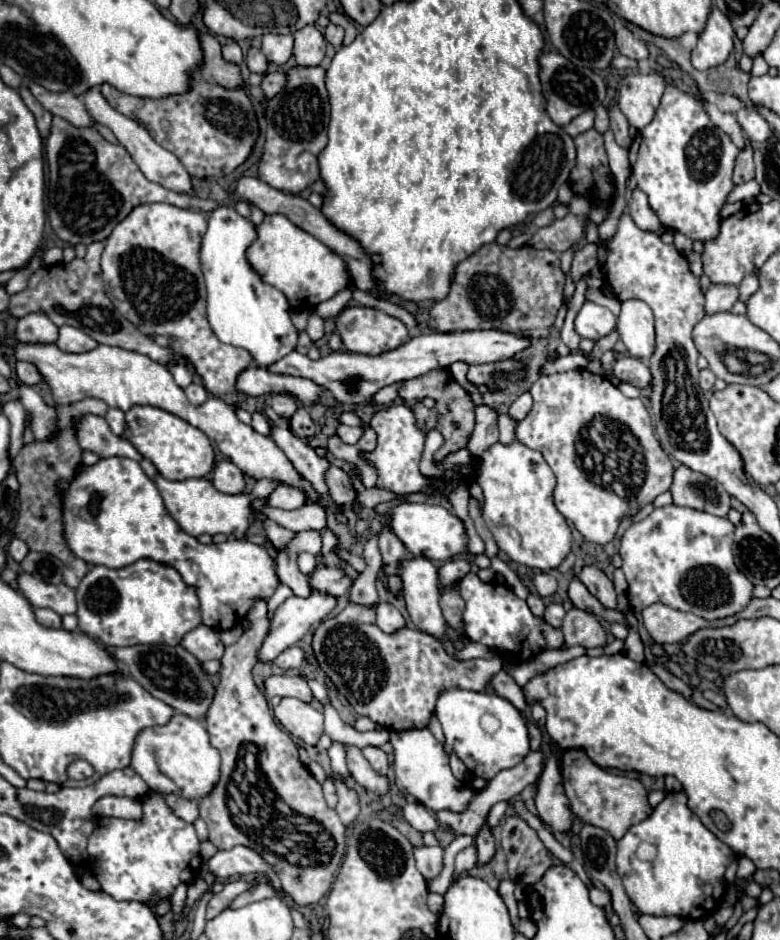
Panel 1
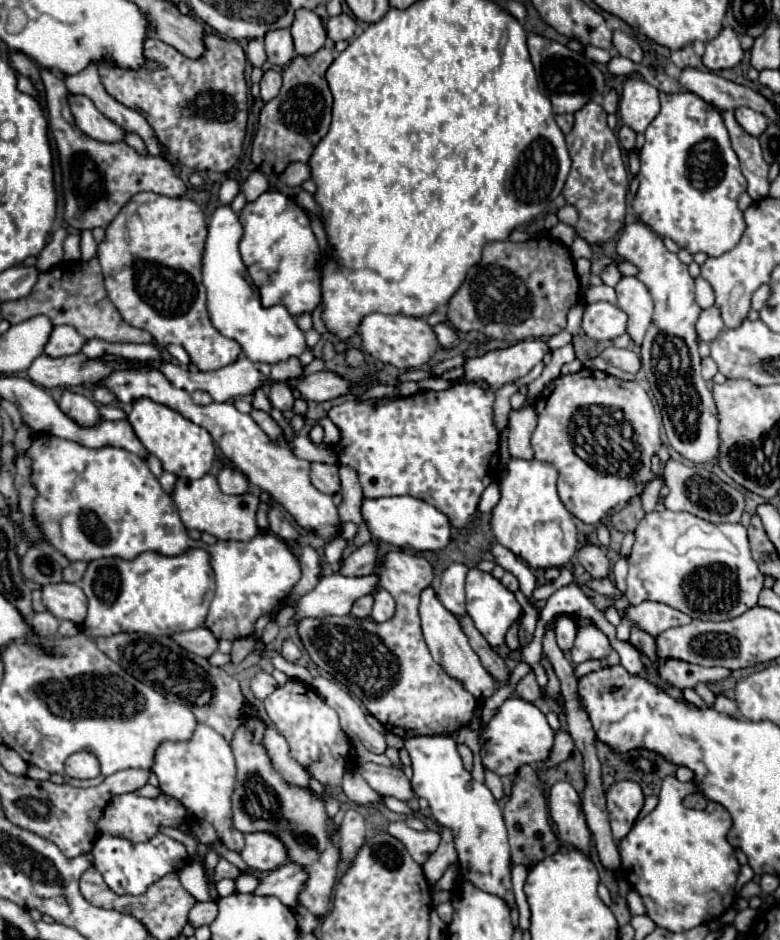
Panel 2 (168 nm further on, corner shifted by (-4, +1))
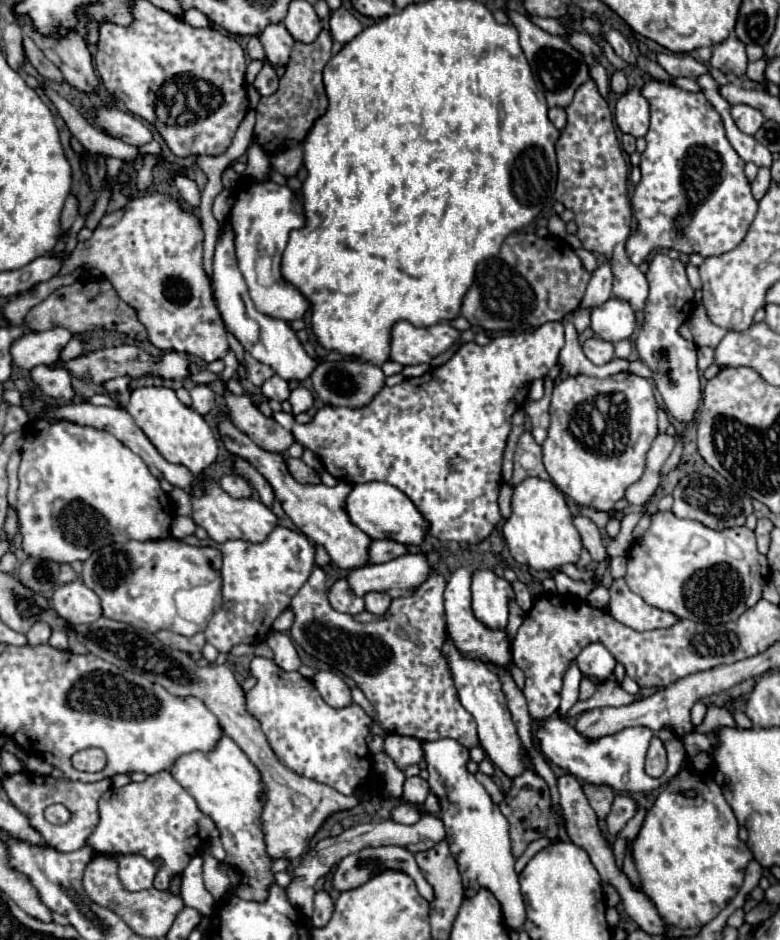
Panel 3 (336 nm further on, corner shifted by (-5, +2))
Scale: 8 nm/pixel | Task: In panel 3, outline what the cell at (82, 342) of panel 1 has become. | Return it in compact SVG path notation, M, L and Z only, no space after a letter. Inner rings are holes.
M62 328L44 332L26 332L10 346L12 362L24 370L32 370L40 364L54 364L58 360L60 350L66 346L70 338L72 334Z

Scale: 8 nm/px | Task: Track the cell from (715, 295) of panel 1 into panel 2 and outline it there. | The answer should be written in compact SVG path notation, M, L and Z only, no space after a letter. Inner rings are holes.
M711 307L711 309L703 309L699 321L697 321L697 333L703 341L713 341L721 331L723 331L725 323L721 319L721 311L719 307Z

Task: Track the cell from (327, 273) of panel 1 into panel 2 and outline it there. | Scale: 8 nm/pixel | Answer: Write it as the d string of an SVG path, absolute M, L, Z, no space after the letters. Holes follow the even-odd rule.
M267 191L257 201L245 205L239 221L245 229L239 251L265 307L281 303L293 317L311 313L321 301L321 253L305 211L287 195Z

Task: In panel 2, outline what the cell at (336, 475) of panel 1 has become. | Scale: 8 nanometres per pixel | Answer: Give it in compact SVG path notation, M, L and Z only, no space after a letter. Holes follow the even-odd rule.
M311 463L311 481L313 485L327 495L335 495L341 491L339 481L339 467L337 465L325 465L325 463Z

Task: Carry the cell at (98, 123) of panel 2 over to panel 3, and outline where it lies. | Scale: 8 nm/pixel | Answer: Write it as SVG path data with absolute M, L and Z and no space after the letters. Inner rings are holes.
M118 108L96 110L96 122L106 134L120 138L132 146L144 146L152 140L152 132L142 124L142 120Z

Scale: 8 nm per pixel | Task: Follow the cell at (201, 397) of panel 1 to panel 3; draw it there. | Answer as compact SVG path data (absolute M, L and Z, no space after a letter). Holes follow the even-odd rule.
M198 384L190 390L192 394L192 408L198 412L198 414L208 414L214 406L214 392L210 390L210 386L204 386L204 384Z

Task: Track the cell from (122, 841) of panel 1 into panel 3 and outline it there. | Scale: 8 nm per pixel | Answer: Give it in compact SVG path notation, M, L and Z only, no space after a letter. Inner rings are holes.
M114 854L118 860L118 874L126 890L146 890L152 888L158 862L150 862L140 854Z

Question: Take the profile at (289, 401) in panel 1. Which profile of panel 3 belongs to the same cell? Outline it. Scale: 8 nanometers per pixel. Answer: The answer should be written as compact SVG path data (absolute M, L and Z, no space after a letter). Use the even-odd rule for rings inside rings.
M276 374L272 378L268 378L264 384L262 384L262 394L270 400L278 400L278 402L284 402L288 400L290 396L290 388L288 388L288 382L278 378Z

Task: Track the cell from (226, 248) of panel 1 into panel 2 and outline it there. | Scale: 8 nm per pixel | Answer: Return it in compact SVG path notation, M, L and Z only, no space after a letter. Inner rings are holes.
M217 207L209 219L209 235L207 235L205 251L203 251L203 285L207 289L207 309L209 309L211 323L215 325L215 329L221 335L237 341L243 349L243 355L251 361L279 363L289 357L299 357L305 349L303 331L297 327L295 317L283 305L271 305L271 307L261 305L261 295L249 281L247 267L239 255L241 237L243 237L243 225L241 225L237 213L233 213L231 207Z

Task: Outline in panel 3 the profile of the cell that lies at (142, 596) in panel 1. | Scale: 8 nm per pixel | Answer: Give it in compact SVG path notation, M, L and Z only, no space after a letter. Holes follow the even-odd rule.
M176 538L162 540L128 540L120 544L108 544L90 554L84 562L82 582L94 590L102 600L106 618L130 624L146 632L172 630L182 636L192 636L202 630L200 624L188 622L176 614L174 592L180 588L192 588L212 582L220 576L222 554L216 548L188 546Z

